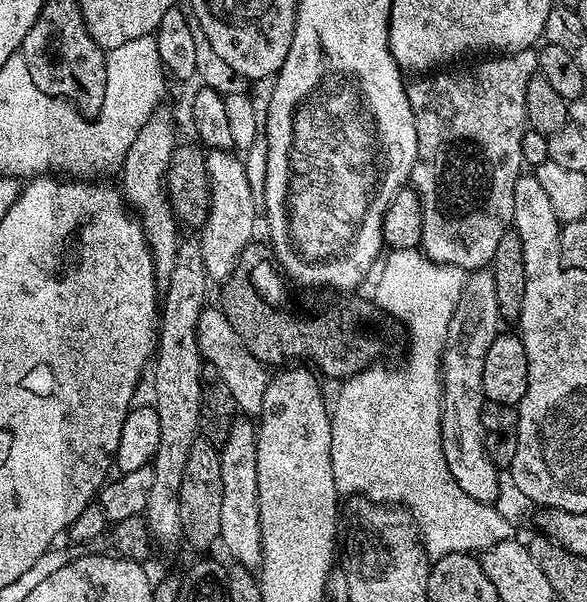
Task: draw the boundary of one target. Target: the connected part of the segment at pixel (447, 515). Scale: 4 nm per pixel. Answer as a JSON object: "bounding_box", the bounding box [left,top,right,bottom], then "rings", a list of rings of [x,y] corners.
{"bounding_box":[331,247,515,560],"rings":[[[408,247],[398,251],[390,250],[384,256],[380,264],[381,276],[377,279],[377,288],[371,292],[372,298],[378,307],[385,312],[386,316],[398,319],[401,323],[409,323],[409,339],[413,344],[409,347],[409,360],[402,367],[381,367],[374,365],[367,370],[361,371],[358,375],[351,376],[350,379],[344,380],[337,391],[337,400],[331,403],[331,473],[335,473],[335,485],[338,492],[345,497],[364,497],[370,499],[372,503],[383,503],[386,505],[404,505],[409,514],[412,515],[417,530],[423,536],[426,555],[434,560],[442,559],[445,555],[451,553],[484,553],[499,545],[503,541],[514,538],[515,532],[509,524],[509,519],[505,515],[500,515],[498,509],[491,503],[480,503],[475,501],[475,497],[469,497],[459,489],[459,481],[451,477],[451,469],[447,469],[447,457],[443,457],[443,445],[441,444],[441,354],[447,341],[447,331],[449,322],[453,316],[453,311],[457,308],[458,301],[461,300],[461,291],[465,288],[467,272],[462,267],[447,265],[434,261],[428,254],[422,253],[417,247]]]}

